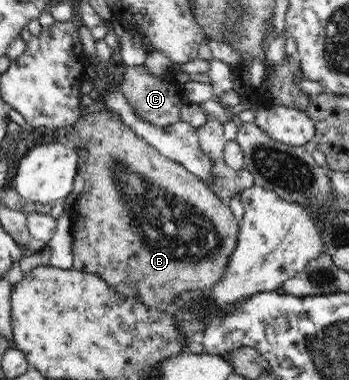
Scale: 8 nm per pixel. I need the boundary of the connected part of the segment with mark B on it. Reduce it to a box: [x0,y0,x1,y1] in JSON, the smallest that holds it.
[64,109,239,311]

